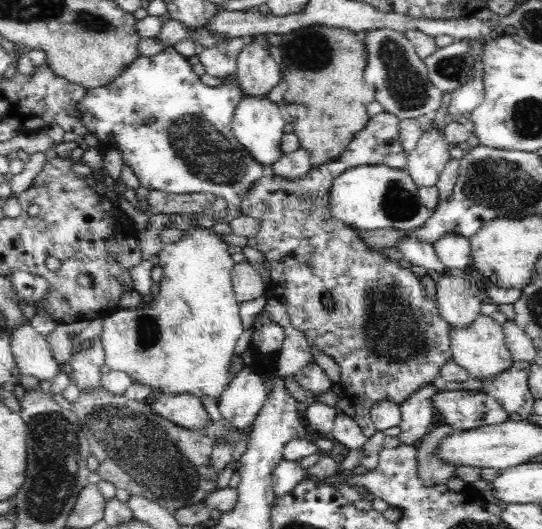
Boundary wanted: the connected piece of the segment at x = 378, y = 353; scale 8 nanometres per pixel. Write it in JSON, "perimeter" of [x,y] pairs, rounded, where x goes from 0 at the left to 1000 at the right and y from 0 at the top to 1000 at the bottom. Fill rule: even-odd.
{"perimeter":[[[705,212],[677,231],[677,238],[655,259],[655,265],[649,265],[642,282],[631,293],[624,295],[620,302],[598,306],[598,310],[587,314],[587,318],[572,318],[565,327],[565,333],[557,333],[555,336],[550,336],[550,340],[528,340],[526,336],[517,336],[515,333],[493,327],[472,340],[472,344],[458,357],[458,363],[452,363],[446,378],[448,406],[463,410],[478,423],[476,439],[458,452],[456,461],[483,476],[500,499],[496,546],[502,556],[498,563],[515,567],[530,582],[539,616],[561,629],[574,658],[577,658],[577,654],[587,656],[587,660],[590,660],[601,673],[614,677],[625,688],[629,713],[624,726],[631,732],[631,737],[635,737],[637,749],[653,764],[657,773],[657,798],[664,803],[668,819],[672,819],[677,828],[683,828],[683,824],[696,815],[694,803],[690,803],[690,796],[686,796],[686,784],[683,784],[685,767],[694,764],[694,758],[720,756],[731,764],[738,764],[738,760],[749,756],[753,749],[760,749],[775,730],[810,720],[812,699],[815,699],[819,688],[830,684],[836,675],[830,647],[830,614],[812,597],[810,586],[795,577],[786,560],[786,544],[779,535],[779,527],[758,509],[736,503],[732,493],[701,488],[697,473],[686,471],[683,469],[683,463],[672,459],[672,454],[661,444],[661,437],[657,437],[653,429],[629,420],[627,416],[614,414],[614,405],[609,395],[609,353],[613,352],[616,338],[642,319],[683,310],[708,310],[720,318],[734,319],[749,316],[751,293],[742,278],[736,257],[738,229],[740,225],[734,219],[725,219],[716,212]],[[603,552],[609,556],[614,569],[614,577],[607,588],[603,588],[592,573],[594,560]]]}

